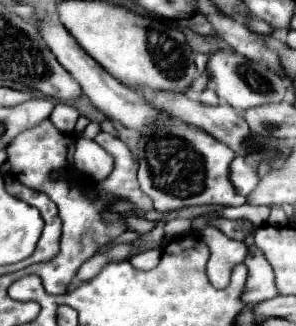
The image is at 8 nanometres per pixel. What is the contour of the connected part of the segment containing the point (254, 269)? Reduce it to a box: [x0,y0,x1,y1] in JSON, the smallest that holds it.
[241,233,277,305]

